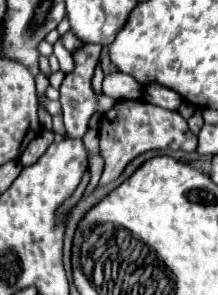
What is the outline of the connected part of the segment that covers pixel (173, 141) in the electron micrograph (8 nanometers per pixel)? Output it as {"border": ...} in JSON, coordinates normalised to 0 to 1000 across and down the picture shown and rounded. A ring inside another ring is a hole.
{"border":[[[550,339],[459,407],[459,522],[477,536],[477,576],[450,631],[523,617],[569,569],[642,522],[679,508],[899,508],[899,461],[862,441],[853,407],[789,373],[725,366],[661,339]]]}

